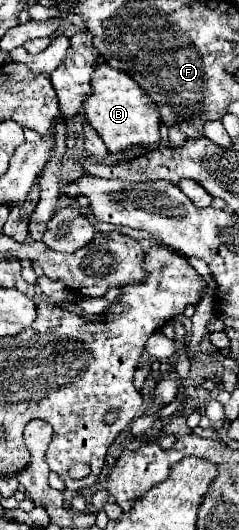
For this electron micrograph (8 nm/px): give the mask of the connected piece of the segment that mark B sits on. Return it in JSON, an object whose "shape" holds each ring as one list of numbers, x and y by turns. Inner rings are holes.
{"shape":[[99,62,93,76,93,94,85,100,85,118,103,138,109,152,117,154,129,146,149,146,159,140,161,116,153,100,149,100,147,92,125,72,111,68,107,62]]}

